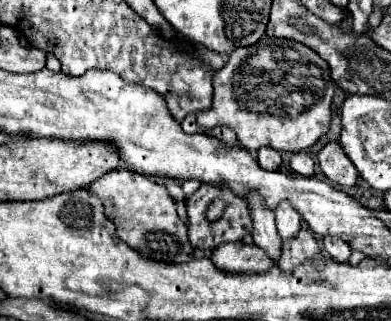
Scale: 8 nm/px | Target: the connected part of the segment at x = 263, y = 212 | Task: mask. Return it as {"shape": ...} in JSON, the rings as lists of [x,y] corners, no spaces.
{"shape":[[[254,195],[254,197],[250,197],[250,215],[254,221],[254,231],[252,231],[254,243],[262,251],[266,251],[272,259],[272,265],[278,267],[278,261],[282,255],[282,239],[280,239],[276,225],[274,225],[274,211],[268,211],[262,205],[262,199],[258,199]]]}

